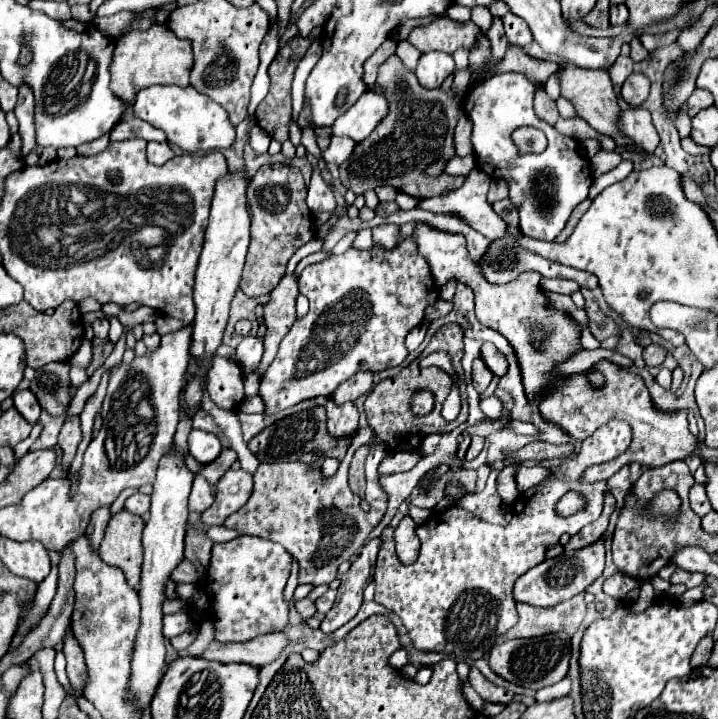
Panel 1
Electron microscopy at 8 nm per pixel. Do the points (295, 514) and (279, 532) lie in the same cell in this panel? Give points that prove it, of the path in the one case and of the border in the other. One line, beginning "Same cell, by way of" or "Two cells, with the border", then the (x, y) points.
Same cell, by way of (290, 525)

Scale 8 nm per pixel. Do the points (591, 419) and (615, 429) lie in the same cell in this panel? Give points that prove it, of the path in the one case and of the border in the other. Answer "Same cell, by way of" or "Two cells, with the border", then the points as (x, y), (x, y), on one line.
Two cells, with the border (582, 441), (592, 436), (598, 428), (601, 428), (601, 425), (607, 424), (610, 420), (625, 420), (632, 429), (632, 441), (628, 449), (617, 457)

